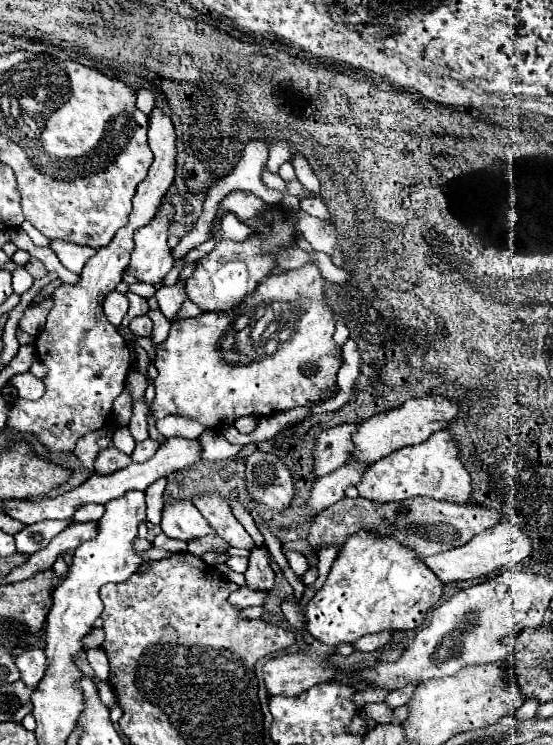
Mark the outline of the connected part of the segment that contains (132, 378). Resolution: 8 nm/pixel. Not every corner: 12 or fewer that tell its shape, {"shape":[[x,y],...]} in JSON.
{"shape":[[137,370],[127,376],[133,400],[143,398],[147,380]]}

